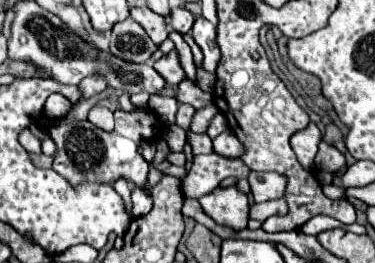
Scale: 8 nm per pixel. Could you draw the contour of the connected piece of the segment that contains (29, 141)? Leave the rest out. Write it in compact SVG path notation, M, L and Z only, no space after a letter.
M26 127L26 129L18 135L18 141L20 141L20 145L22 145L28 153L40 153L40 139L32 135L30 127Z

